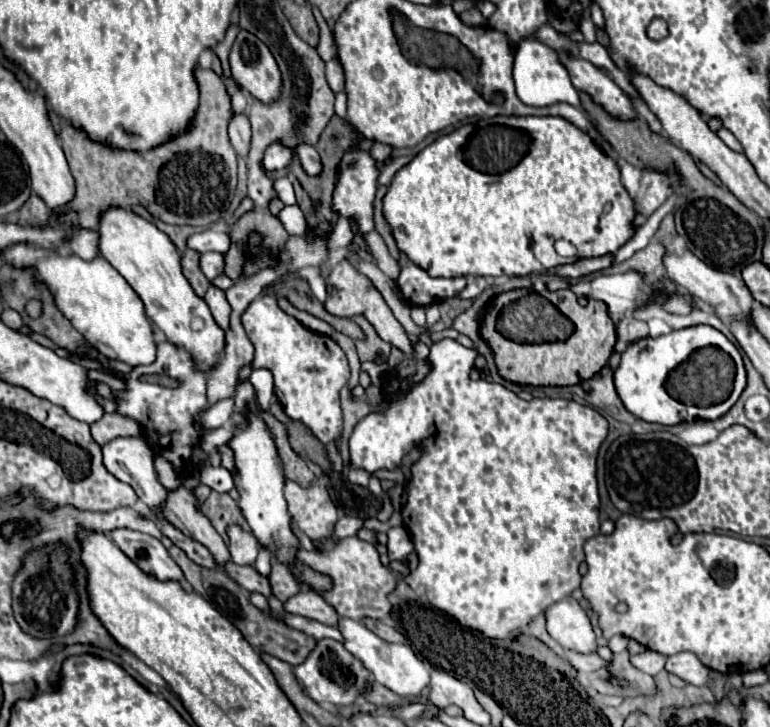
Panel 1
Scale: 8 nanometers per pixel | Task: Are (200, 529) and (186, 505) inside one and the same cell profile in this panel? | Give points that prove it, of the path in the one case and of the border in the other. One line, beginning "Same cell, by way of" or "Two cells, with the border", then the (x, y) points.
Same cell, by way of (190, 518)

